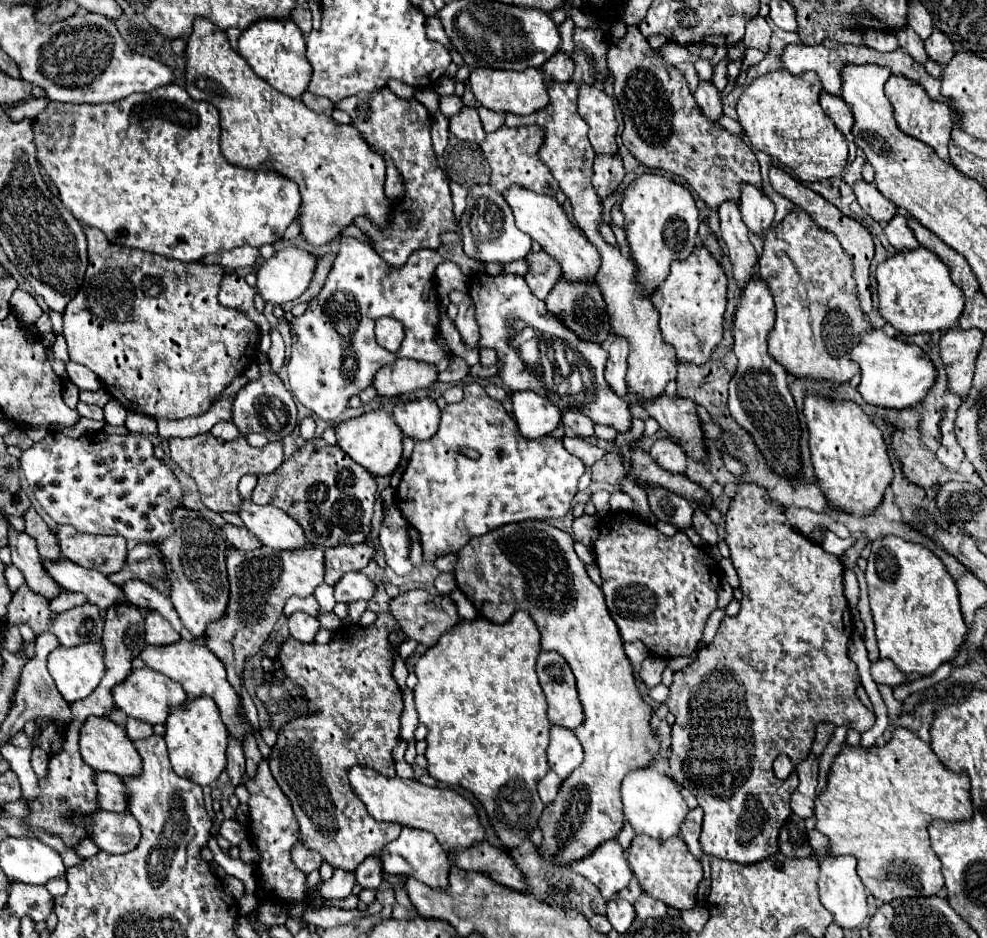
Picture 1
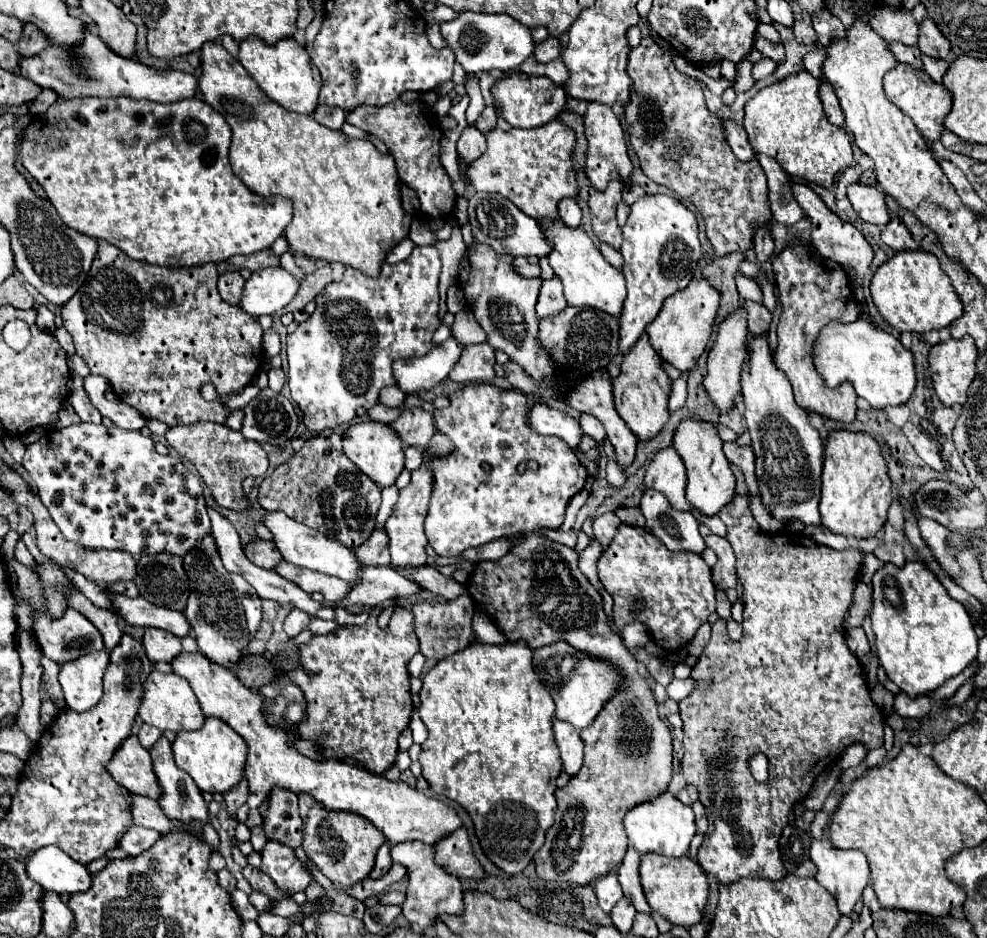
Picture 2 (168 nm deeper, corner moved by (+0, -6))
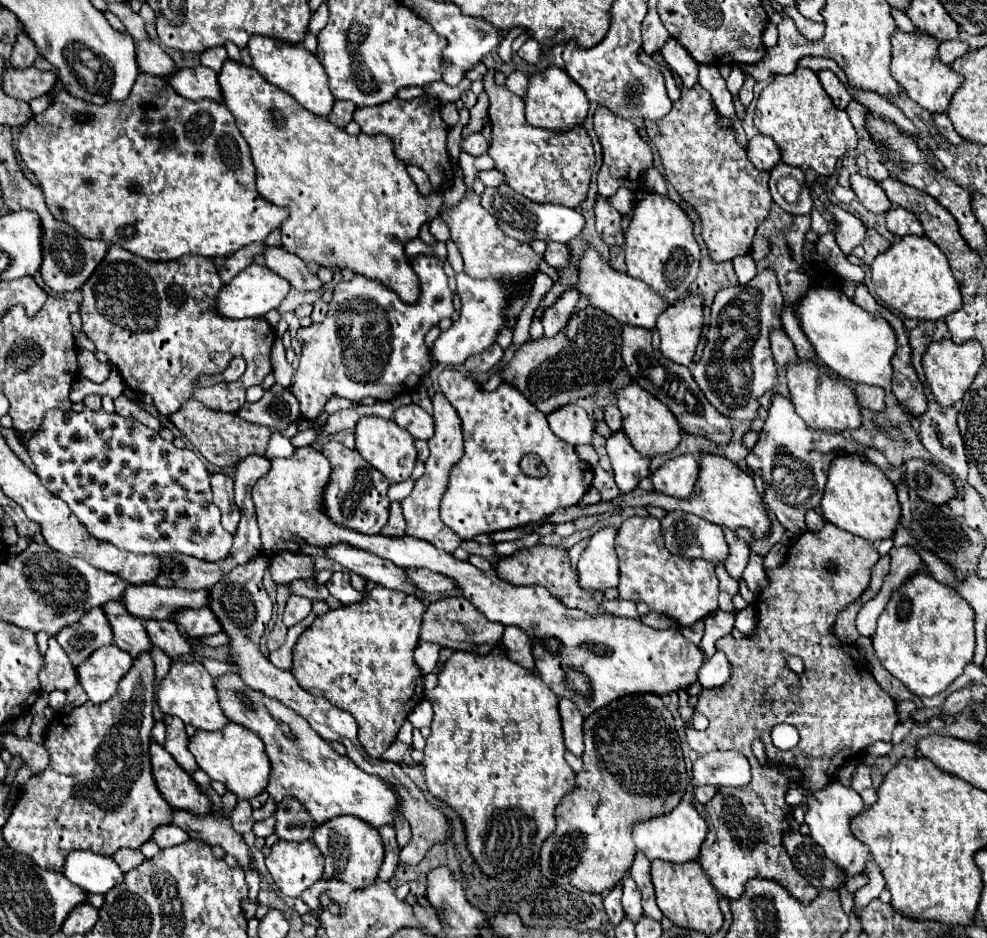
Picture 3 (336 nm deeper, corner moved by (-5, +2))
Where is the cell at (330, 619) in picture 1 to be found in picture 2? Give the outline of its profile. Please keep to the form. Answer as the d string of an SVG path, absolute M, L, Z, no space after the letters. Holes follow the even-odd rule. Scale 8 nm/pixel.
M313 617L311 623L309 623L309 629L313 635L327 635L327 633L333 633L337 631L337 621L325 621L325 619L319 619L319 617Z

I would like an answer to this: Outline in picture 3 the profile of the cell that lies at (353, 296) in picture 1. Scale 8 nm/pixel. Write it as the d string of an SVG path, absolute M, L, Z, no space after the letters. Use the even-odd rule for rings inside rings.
M420 255L412 259L412 267L416 269L420 279L420 301L416 305L404 305L400 297L384 289L380 281L356 275L352 281L342 281L336 285L334 297L330 301L330 311L322 323L312 323L310 327L298 329L298 341L302 343L302 351L300 365L292 379L290 391L298 399L300 413L304 419L316 421L330 397L346 397L354 401L374 397L378 401L390 401L400 393L410 393L420 383L420 379L430 371L430 357L428 347L424 345L424 337L442 319L452 317L454 313L452 291L448 289L440 259Z

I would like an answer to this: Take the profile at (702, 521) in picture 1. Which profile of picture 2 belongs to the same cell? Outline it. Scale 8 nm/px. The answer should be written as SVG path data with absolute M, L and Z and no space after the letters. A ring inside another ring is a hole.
M705 525L699 527L701 535L703 535L703 541L709 549L715 551L717 555L717 563L713 567L713 581L715 581L715 587L717 589L731 589L737 585L737 575L735 575L735 555L733 555L733 549L729 545L729 541L725 537L719 537L715 533L711 533Z

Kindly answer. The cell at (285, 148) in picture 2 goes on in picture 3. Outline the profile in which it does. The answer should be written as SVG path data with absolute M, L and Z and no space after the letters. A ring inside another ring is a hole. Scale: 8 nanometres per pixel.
M228 59L218 75L224 105L236 117L238 129L250 145L256 165L258 193L290 211L282 223L282 249L296 253L306 263L316 263L328 269L350 269L368 279L378 279L392 289L404 303L416 303L420 297L420 281L404 253L410 239L420 235L420 227L430 223L444 203L442 191L432 191L428 197L420 195L416 183L410 179L406 165L396 159L394 143L386 135L348 135L344 129L330 123L326 117L306 111L294 97L270 85L254 67L240 65Z

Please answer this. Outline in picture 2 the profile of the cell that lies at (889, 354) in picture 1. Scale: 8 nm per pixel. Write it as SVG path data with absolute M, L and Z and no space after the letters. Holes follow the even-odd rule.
M863 319L853 323L831 321L815 343L815 367L829 387L851 381L855 393L873 409L907 403L917 385L913 353L905 349L897 337Z

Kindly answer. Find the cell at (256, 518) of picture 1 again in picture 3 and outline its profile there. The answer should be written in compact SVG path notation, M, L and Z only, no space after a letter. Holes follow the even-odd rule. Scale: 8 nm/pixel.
M332 545L326 547L328 559L340 563L342 567L366 577L370 583L384 585L394 591L402 591L406 595L416 595L418 589L408 579L406 569L392 565L392 561L376 557L372 553L364 553L362 549L352 549L348 545Z

